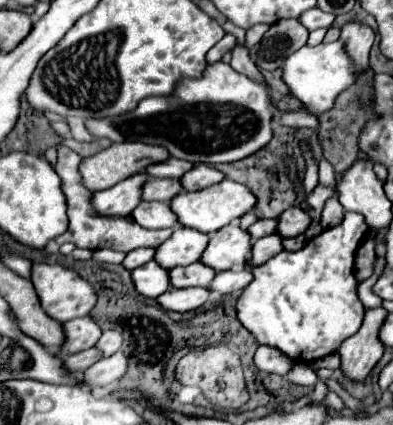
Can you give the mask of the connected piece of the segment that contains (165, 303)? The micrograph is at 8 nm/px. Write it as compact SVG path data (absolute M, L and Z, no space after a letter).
M183 288L183 290L167 290L163 296L159 296L159 304L165 310L175 310L175 312L191 312L203 306L209 298L211 290L209 288Z

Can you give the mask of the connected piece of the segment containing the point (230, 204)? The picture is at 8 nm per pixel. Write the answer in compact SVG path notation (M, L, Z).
M223 180L215 186L209 186L209 188L197 190L197 192L185 192L183 190L179 196L175 196L171 200L171 208L179 216L181 226L195 228L195 230L207 232L207 234L217 232L219 228L227 226L229 222L241 218L243 214L253 210L255 204L257 204L257 198L253 196L253 192L247 186L243 186L239 182L233 182L233 180Z

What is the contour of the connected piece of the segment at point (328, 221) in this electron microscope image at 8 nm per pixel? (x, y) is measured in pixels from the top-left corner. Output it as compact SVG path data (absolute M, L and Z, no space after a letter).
M335 196L335 198L331 198L331 202L325 204L325 208L321 212L321 226L323 226L323 230L327 230L341 222L343 222L343 206L337 202L337 196Z

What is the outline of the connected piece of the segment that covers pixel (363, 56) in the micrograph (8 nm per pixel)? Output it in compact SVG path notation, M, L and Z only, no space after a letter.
M349 20L341 28L341 40L349 52L349 56L355 60L355 64L369 68L369 50L375 40L375 32L371 26L361 24L357 20Z

